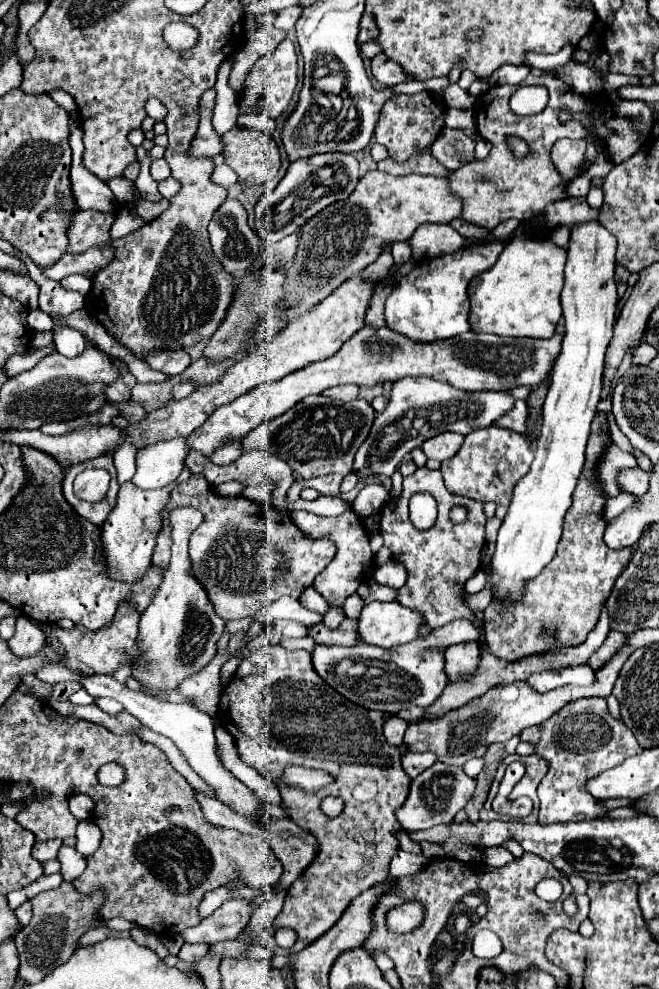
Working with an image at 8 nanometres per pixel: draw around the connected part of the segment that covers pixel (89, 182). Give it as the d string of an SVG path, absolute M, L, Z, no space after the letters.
M71 122L71 136L69 144L73 150L73 164L71 164L71 184L73 184L73 196L77 200L77 206L81 210L97 210L97 212L115 212L117 200L113 192L107 188L103 180L93 176L89 170L81 164L83 154L83 130L77 122Z

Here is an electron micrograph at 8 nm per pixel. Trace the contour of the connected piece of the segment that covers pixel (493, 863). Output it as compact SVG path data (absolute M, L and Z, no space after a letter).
M491 847L483 852L483 862L489 867L501 867L515 860L505 847Z

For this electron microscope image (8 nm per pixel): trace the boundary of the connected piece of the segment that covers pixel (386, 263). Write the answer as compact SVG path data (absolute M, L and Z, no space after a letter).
M383 250L381 256L379 256L369 268L365 268L365 270L361 272L361 276L369 278L369 280L375 280L375 282L379 282L379 280L387 280L387 272L389 272L391 266L393 266L391 250Z

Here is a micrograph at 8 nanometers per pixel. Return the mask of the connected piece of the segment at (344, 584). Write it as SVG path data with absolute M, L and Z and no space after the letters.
M304 510L294 511L291 520L301 528L301 532L309 538L329 538L333 544L337 544L337 556L331 560L329 566L315 578L313 586L325 596L325 600L343 610L343 600L351 594L355 594L355 588L359 588L359 582L363 579L363 570L367 564L374 562L374 555L368 547L366 535L363 529L362 519L348 510L343 516L323 517L316 514L309 514Z

